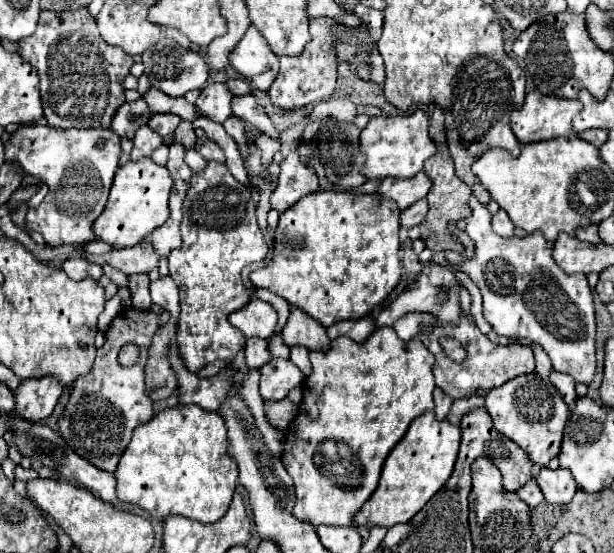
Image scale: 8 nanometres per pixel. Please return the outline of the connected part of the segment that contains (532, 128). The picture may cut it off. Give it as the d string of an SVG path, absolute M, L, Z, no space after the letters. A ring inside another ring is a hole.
M538 90L526 94L524 106L510 118L512 130L520 144L570 136L572 118L582 110L580 100L544 96Z

